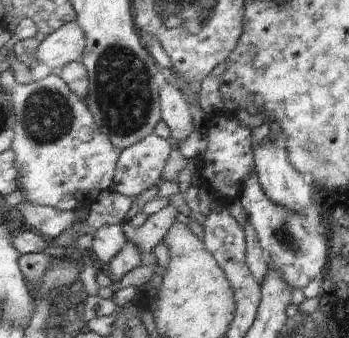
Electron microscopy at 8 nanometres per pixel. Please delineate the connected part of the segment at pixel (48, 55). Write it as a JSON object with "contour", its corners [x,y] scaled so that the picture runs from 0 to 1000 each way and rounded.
{"contour":[[[223,59],[183,71],[140,112],[129,112],[106,151],[106,178],[140,195],[160,219],[201,183],[232,183],[249,142],[244,98]]]}

